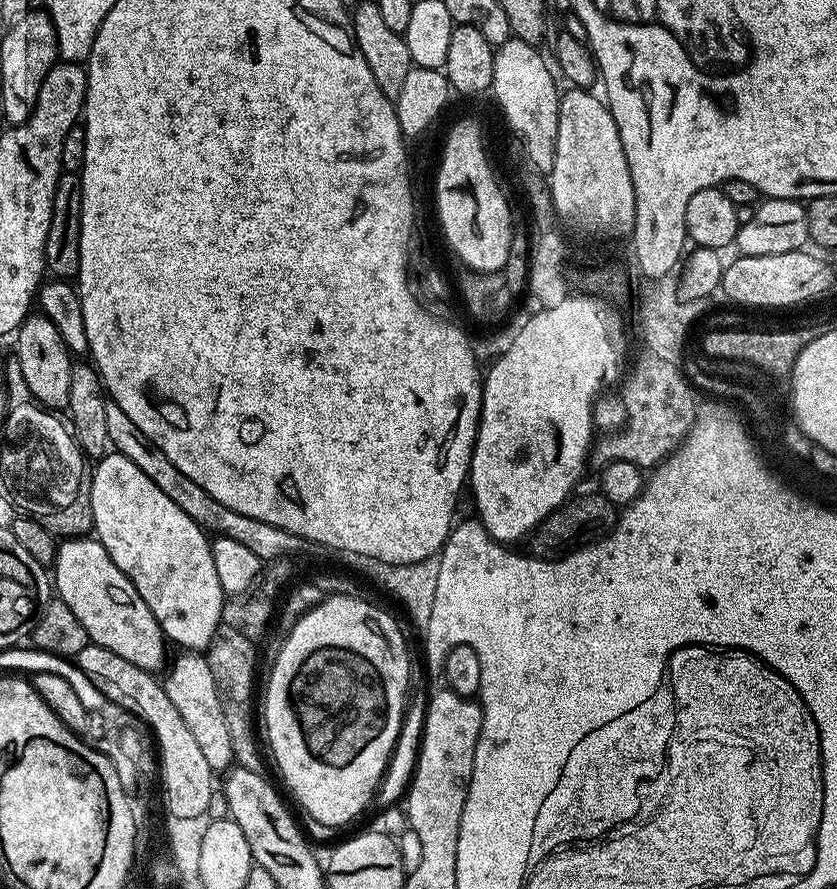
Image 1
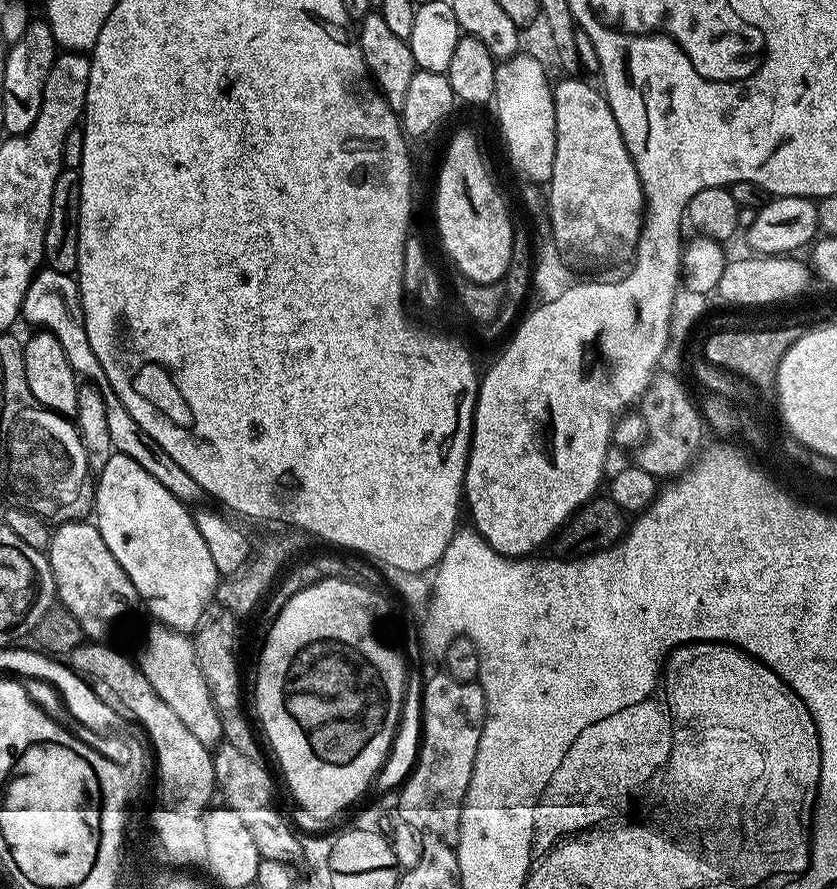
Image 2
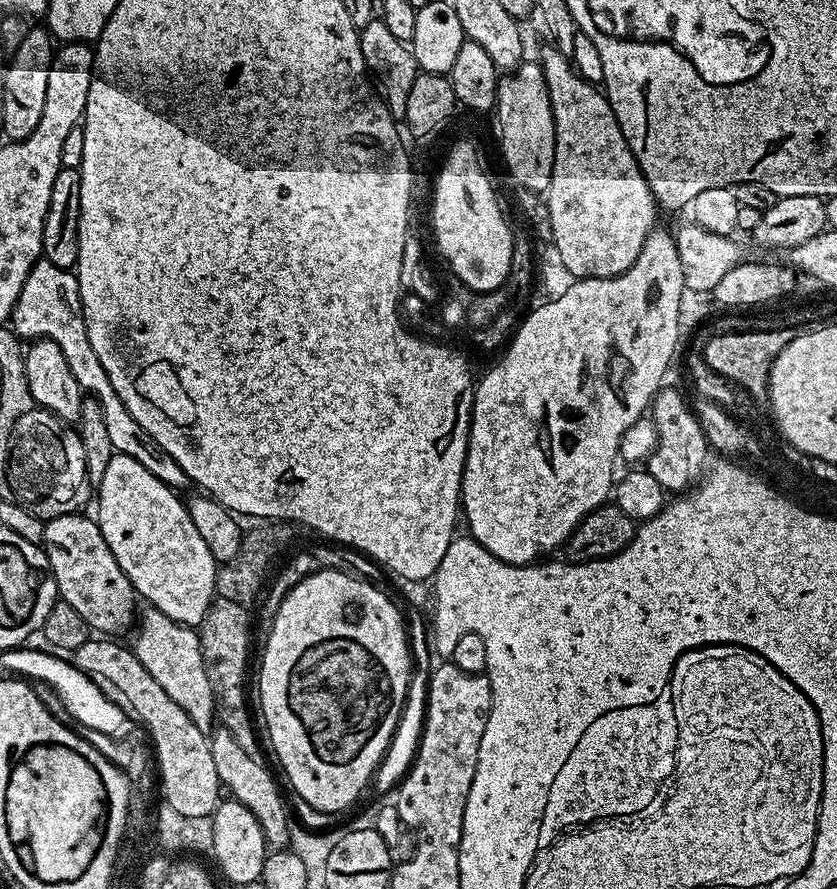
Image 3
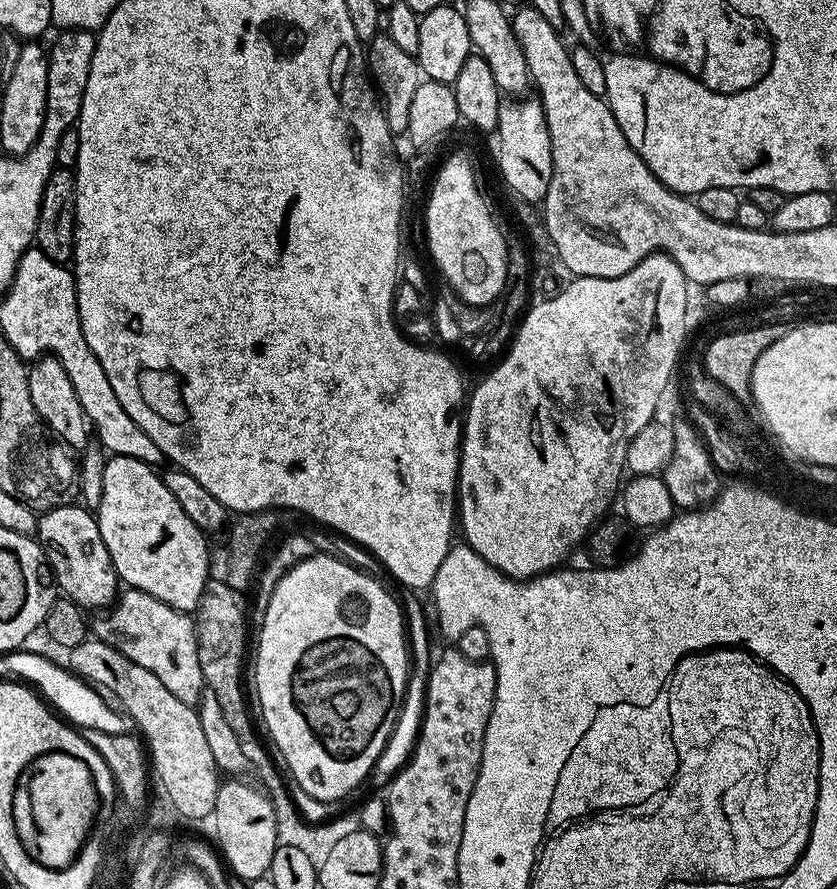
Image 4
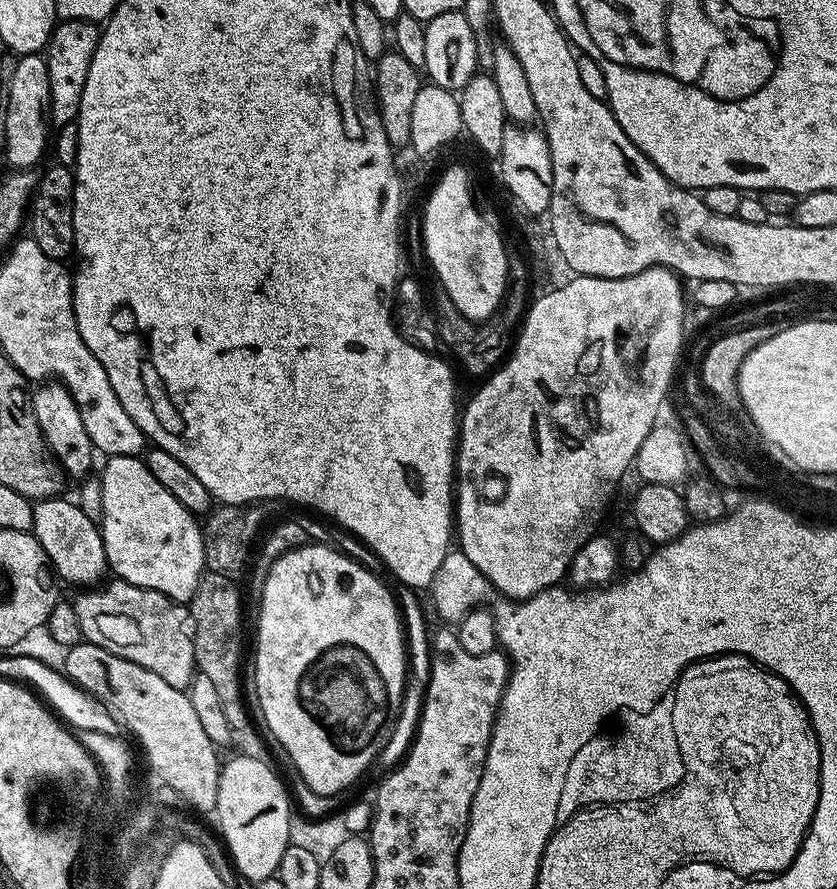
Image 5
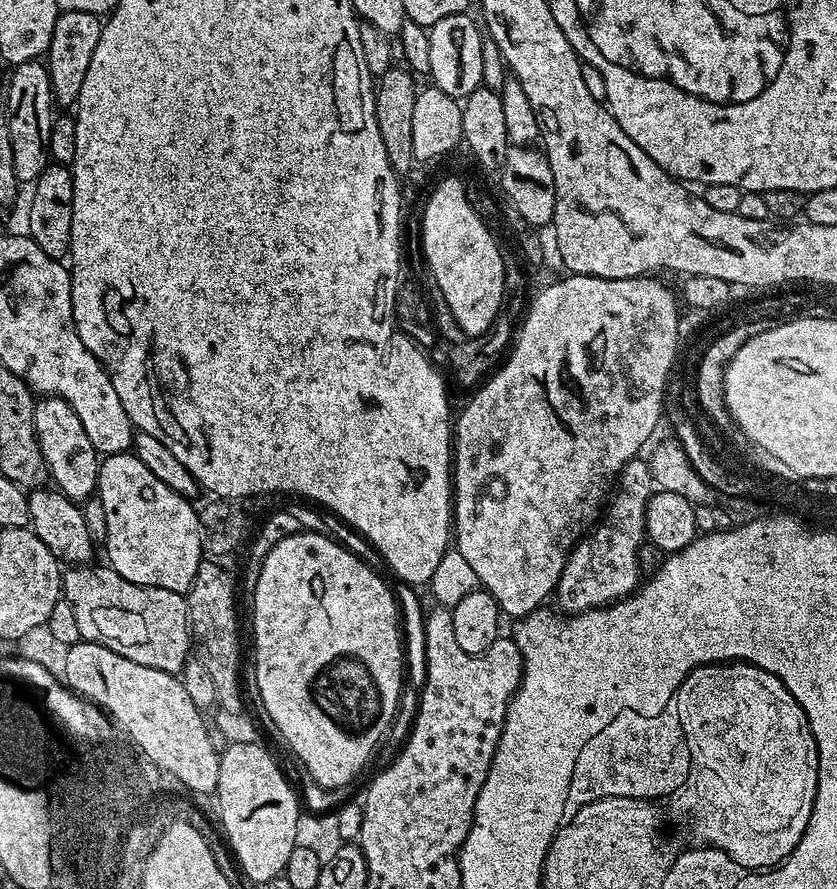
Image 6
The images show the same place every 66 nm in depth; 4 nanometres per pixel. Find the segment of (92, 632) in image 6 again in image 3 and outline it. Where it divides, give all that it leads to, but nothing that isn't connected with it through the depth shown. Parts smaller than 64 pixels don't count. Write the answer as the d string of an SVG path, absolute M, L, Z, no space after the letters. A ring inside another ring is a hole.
M148 606L145 609L140 629L136 632L136 641L130 644L132 653L138 662L142 662L142 666L146 666L150 678L154 678L154 682L158 682L158 686L170 696L171 701L182 708L190 722L205 734L211 733L217 719L216 699L212 697L210 678L206 678L197 629L166 618L166 614L154 607Z

